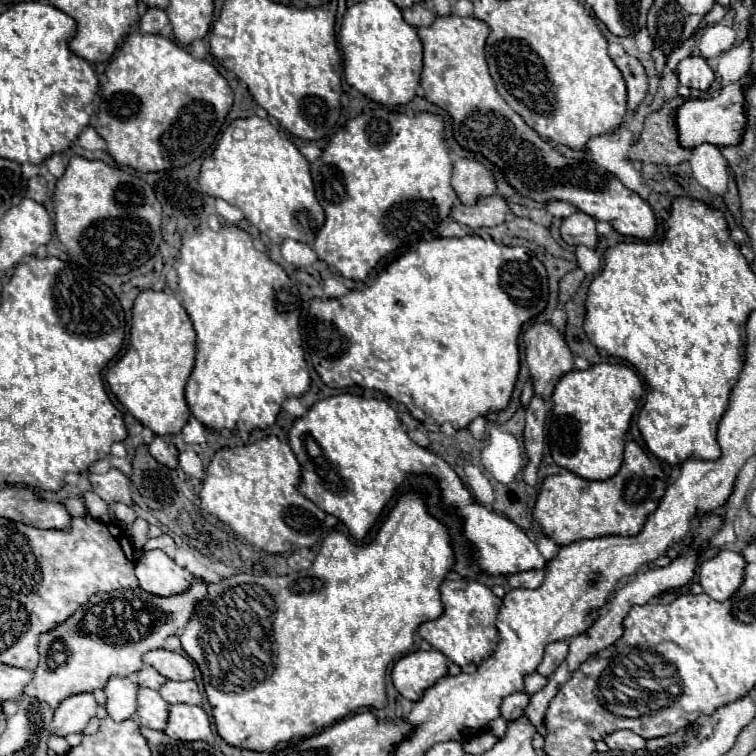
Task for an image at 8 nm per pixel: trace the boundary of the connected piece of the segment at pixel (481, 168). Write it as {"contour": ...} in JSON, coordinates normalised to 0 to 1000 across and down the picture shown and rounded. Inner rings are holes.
{"contour":[[[606,210],[601,216],[598,247],[606,263],[616,271],[627,271],[638,261],[656,255],[656,237],[651,226],[630,210]]]}

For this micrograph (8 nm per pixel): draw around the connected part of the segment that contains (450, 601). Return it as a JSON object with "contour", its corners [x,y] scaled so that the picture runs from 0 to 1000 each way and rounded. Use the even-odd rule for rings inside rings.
{"contour":[[[587,769],[585,776],[585,798],[587,813],[582,819],[566,821],[556,827],[556,840],[582,864],[587,864],[598,877],[614,882],[619,877],[635,880],[648,861],[659,853],[659,832],[656,816],[664,792],[659,792],[643,774],[632,769]]]}

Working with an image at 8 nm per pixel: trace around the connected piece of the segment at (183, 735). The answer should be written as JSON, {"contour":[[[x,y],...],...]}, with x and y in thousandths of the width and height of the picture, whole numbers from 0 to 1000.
{"contour":[[[228,933],[222,959],[217,967],[228,978],[238,980],[270,980],[283,983],[278,951],[267,940],[267,935],[254,933]]]}

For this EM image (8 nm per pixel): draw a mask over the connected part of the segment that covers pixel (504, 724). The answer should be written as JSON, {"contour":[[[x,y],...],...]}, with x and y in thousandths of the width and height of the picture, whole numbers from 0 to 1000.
{"contour":[[[659,948],[659,951],[653,951],[653,956],[648,956],[646,967],[648,967],[651,972],[656,972],[656,975],[667,975],[667,972],[669,972],[669,964],[672,964],[672,959],[675,959],[675,954],[672,954],[672,951],[667,951],[667,948]]]}

